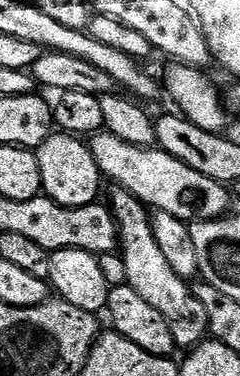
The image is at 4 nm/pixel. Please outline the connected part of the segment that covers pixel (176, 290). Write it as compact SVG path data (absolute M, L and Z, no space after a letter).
M120 188L114 189L112 192L114 194L111 209L113 219L117 222L119 253L123 264L127 264L127 285L135 288L135 292L139 292L139 296L143 296L143 300L147 300L147 304L151 304L151 308L157 309L159 316L163 316L163 320L167 320L167 328L171 328L171 336L175 338L175 344L178 348L192 348L199 345L200 342L206 341L209 334L207 308L203 308L203 304L199 304L199 300L192 292L190 283L179 277L175 268L171 268L171 264L167 264L167 256L163 256L163 251L159 248L159 240L155 240L149 207L145 206L135 196L131 196L131 192Z

